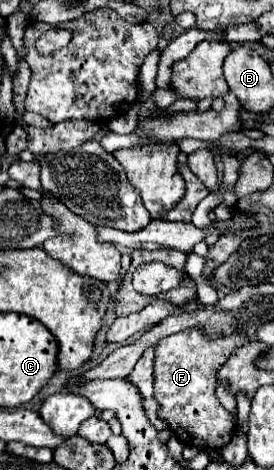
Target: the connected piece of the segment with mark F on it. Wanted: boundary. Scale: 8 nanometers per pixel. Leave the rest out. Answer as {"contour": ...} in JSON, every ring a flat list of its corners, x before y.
{"contour":[[187,328,181,330,177,334,171,334,167,338,163,338,157,344,157,358,155,358,155,400,161,404,161,418,167,422,167,426,171,428,171,432,179,438,179,442,183,442,185,446,197,446,197,448,223,448,229,444,229,440,233,438,231,432,237,430,237,414,231,414,229,410,225,410,221,406,221,402,215,396,215,388,217,388,217,370,229,360,229,356,247,342,247,338,243,334,233,334,229,338,219,338,219,340,205,340,203,334,195,328]]}

